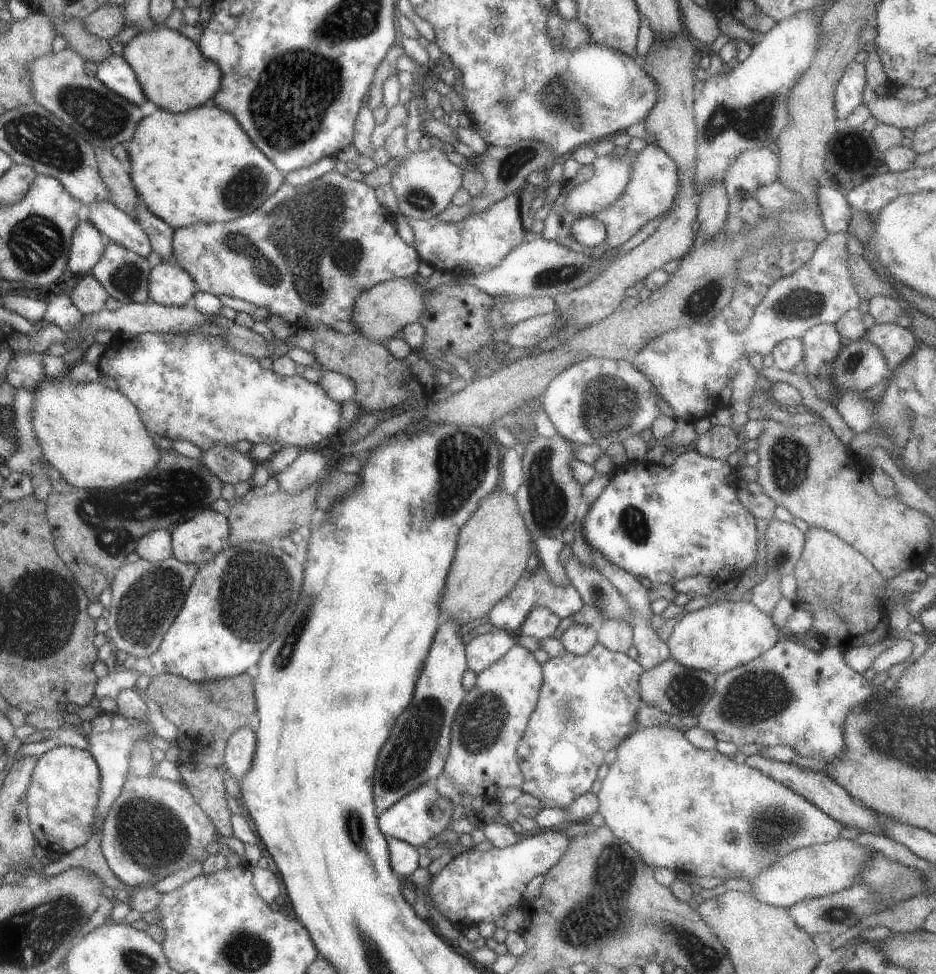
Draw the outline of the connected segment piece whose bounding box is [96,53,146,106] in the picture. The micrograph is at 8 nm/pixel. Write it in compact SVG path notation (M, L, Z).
M112 53L99 62L98 67L96 78L112 92L136 106L145 102L146 98L135 72L122 55Z

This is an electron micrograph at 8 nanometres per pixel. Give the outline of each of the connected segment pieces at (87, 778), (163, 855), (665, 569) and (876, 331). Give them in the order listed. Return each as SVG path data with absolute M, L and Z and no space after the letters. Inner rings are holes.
M60 745L41 754L25 794L29 827L37 844L60 856L82 846L94 831L100 790L100 771L89 750Z
M130 777L124 781L123 787L121 788L120 794L114 799L113 805L110 807L108 814L106 815L103 827L101 828L101 851L106 859L109 869L112 874L118 879L124 882L129 888L137 887L138 885L155 885L160 882L166 876L173 872L183 872L194 862L204 862L209 856L206 847L211 842L218 842L220 834L215 829L214 823L208 818L208 815L200 808L199 804L196 804L194 797L190 794L188 788L184 783L180 781L173 781L172 779L163 779L160 777Z
M695 448L686 453L676 456L674 462L670 466L663 463L654 463L649 461L630 461L626 464L615 468L615 472L609 480L608 486L602 490L601 494L594 500L590 506L584 506L582 510L581 526L583 527L583 536L587 544L606 558L610 564L623 568L627 573L633 574L638 578L649 578L653 584L666 583L674 586L676 581L683 580L694 576L695 574L703 574L715 580L717 584L738 578L748 567L754 562L755 550L757 548L757 536L755 516L738 500L737 488L732 484L730 476L736 470L732 469L725 460L713 459L701 455Z
M896 323L874 324L865 330L862 338L880 349L890 372L906 360L918 344L910 327L901 327Z

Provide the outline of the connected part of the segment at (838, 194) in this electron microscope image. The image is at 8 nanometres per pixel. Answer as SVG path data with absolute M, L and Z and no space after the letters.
M830 182L815 186L817 205L821 212L823 225L828 233L848 231L851 208L848 204L845 191Z

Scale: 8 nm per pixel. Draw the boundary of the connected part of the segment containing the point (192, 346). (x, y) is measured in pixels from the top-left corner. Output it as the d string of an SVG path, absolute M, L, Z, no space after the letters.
M118 331L104 349L98 369L101 374L114 378L116 390L134 404L150 433L171 440L188 440L201 451L216 443L234 445L240 440L316 449L319 442L338 434L345 424L340 420L340 403L328 398L318 383L308 382L300 373L289 377L264 369L258 359L229 349L220 337L210 333L175 335Z

